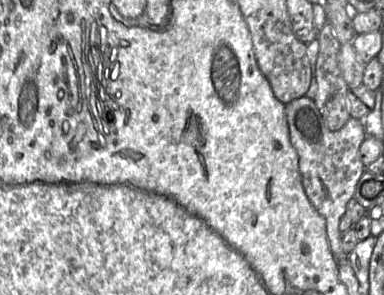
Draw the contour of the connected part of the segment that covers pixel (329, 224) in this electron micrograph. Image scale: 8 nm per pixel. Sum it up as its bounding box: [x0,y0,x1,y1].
[285,96,367,260]

